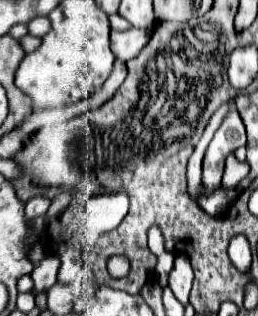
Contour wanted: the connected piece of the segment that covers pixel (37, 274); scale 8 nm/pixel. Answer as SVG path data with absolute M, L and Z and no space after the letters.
M45 257L39 261L31 273L33 279L33 295L35 293L45 293L49 287L55 285L57 281L57 271L59 271L59 259L57 257Z

